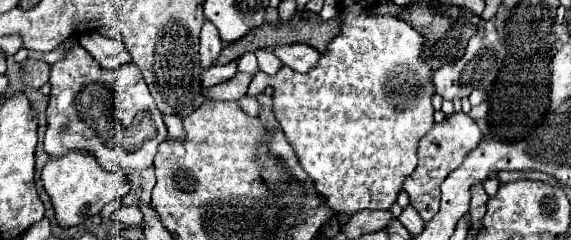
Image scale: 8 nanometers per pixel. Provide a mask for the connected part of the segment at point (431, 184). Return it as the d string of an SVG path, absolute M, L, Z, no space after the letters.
M454 112L454 114L446 116L442 122L436 122L434 128L424 138L420 138L418 166L412 172L412 176L408 176L404 180L404 190L408 192L410 204L418 210L418 214L424 222L430 222L432 216L438 212L442 180L464 162L464 158L470 154L470 150L474 150L478 146L480 140L482 140L482 132L480 132L478 124L464 112Z

